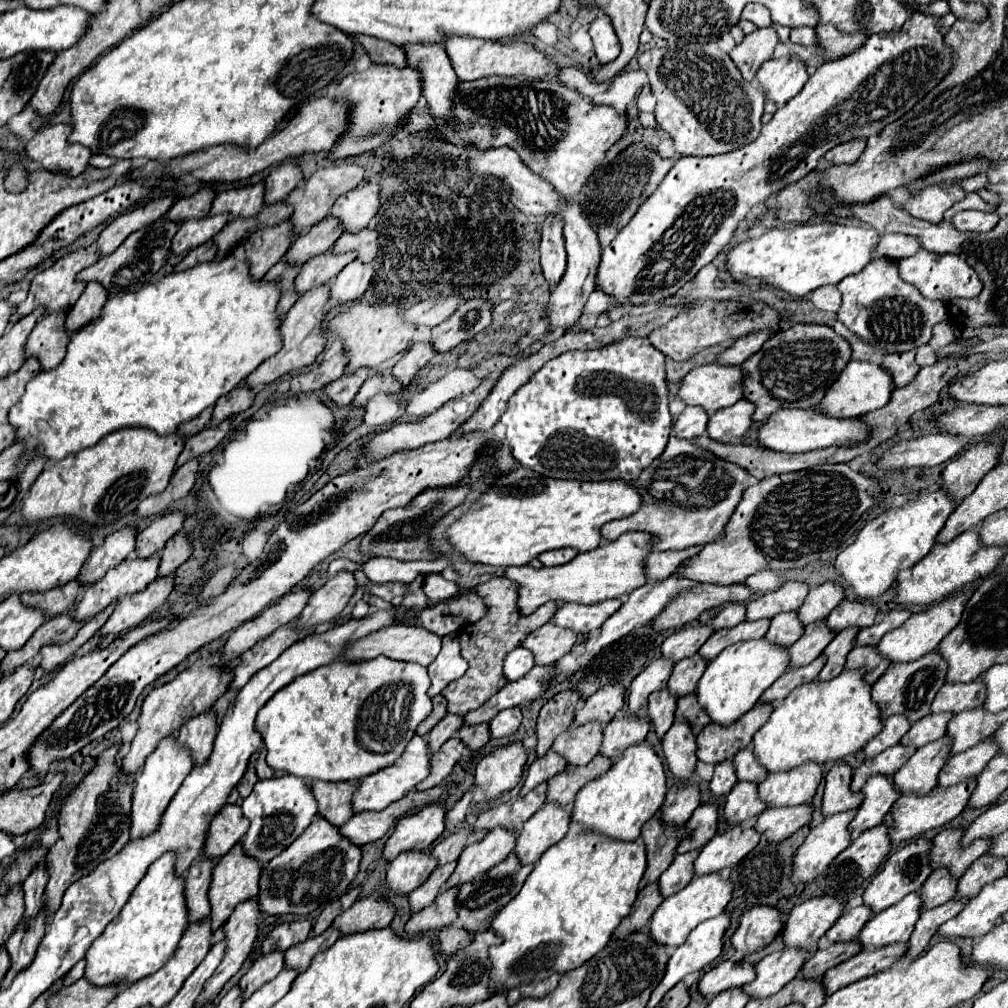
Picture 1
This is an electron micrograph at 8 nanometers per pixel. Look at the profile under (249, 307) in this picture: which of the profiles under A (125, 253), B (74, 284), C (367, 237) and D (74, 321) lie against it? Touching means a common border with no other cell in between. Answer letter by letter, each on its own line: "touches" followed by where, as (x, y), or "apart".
A: touches (130, 290)
B: apart
C: apart
D: touches (91, 320)

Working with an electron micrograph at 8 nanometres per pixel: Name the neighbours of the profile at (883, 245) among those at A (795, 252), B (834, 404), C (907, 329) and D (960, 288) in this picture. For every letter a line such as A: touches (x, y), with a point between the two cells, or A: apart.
A: touches (875, 245)
B: apart
C: touches (886, 258)
D: touches (908, 256)

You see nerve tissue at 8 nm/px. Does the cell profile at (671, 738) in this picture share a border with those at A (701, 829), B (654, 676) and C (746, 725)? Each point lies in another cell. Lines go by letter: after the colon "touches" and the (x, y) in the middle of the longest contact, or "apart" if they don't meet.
A: apart
B: apart
C: touches (696, 747)

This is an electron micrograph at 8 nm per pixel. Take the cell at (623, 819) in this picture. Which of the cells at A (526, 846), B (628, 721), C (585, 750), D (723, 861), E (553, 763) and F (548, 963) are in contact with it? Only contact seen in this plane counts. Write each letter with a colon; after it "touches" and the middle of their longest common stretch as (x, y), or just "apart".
A: touches (570, 817)
B: touches (627, 747)
C: apart
D: apart
E: apart
F: touches (605, 834)

